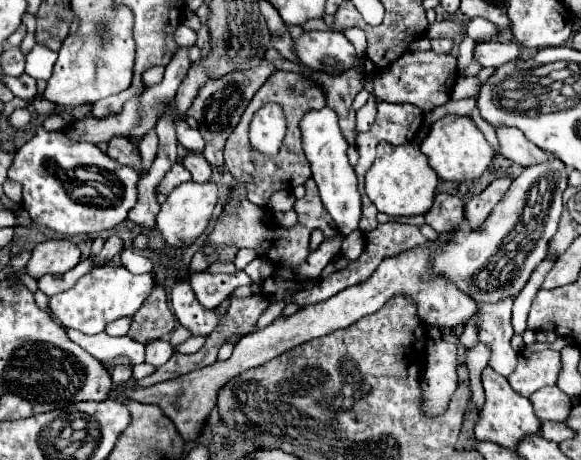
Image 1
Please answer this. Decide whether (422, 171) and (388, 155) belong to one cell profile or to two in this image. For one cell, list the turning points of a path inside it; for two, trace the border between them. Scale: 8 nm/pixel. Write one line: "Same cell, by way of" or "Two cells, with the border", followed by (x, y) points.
Same cell, by way of (404, 161)

